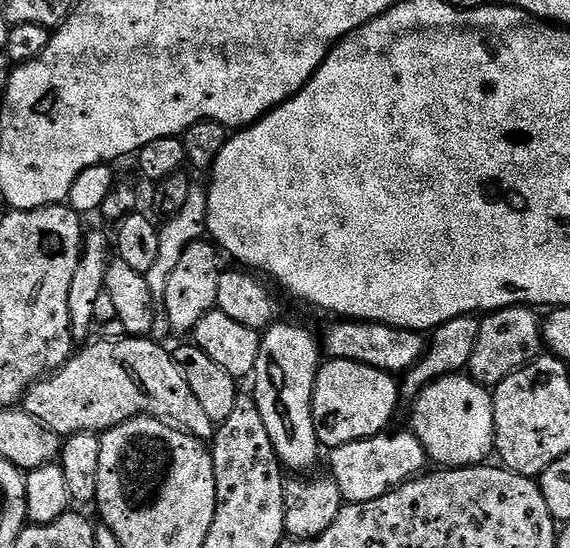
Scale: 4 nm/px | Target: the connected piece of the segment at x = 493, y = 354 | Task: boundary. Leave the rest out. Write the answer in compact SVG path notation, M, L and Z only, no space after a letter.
M516 304L510 308L500 308L480 317L479 338L475 351L471 354L467 374L476 384L494 389L497 385L519 369L527 367L543 352L543 320L536 316L532 307Z

